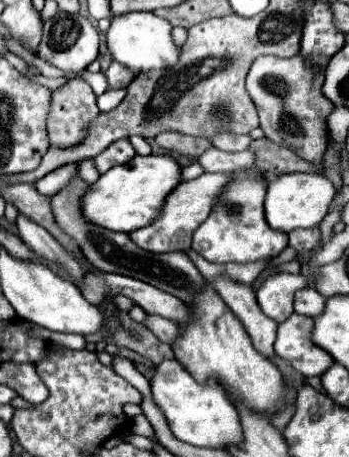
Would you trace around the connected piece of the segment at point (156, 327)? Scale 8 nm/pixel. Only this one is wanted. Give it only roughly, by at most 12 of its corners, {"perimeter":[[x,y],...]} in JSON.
{"perimeter":[[147,316],[147,328],[169,346],[179,326],[161,316]]}

